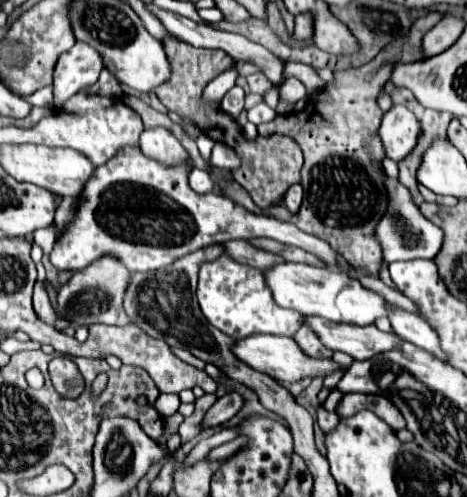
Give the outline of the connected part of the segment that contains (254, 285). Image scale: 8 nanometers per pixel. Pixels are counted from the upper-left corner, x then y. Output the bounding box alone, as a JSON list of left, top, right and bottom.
[196,255,302,339]

